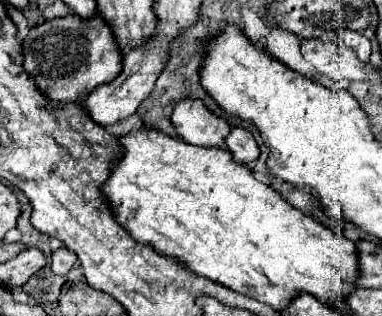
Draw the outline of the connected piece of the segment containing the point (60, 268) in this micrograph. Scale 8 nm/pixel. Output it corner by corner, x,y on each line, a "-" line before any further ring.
60,248
58,252
52,254
52,264
50,264
50,268
52,268
54,274
64,276
64,274
70,272
70,268
76,264
76,260
78,260
78,258
76,258
74,252
70,252
68,248

